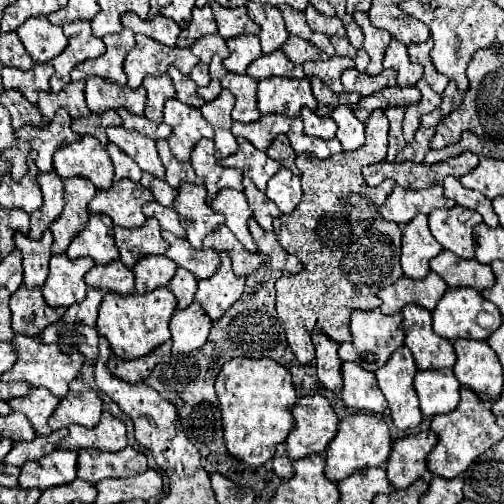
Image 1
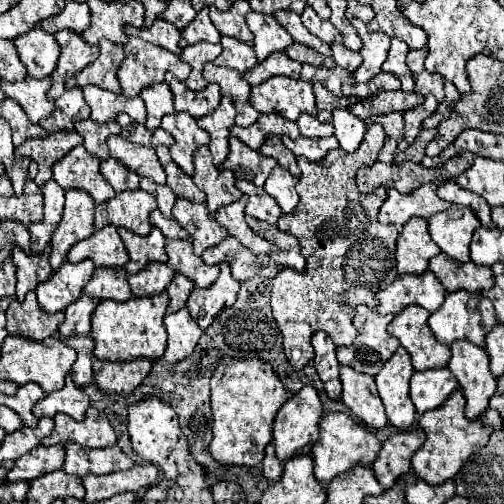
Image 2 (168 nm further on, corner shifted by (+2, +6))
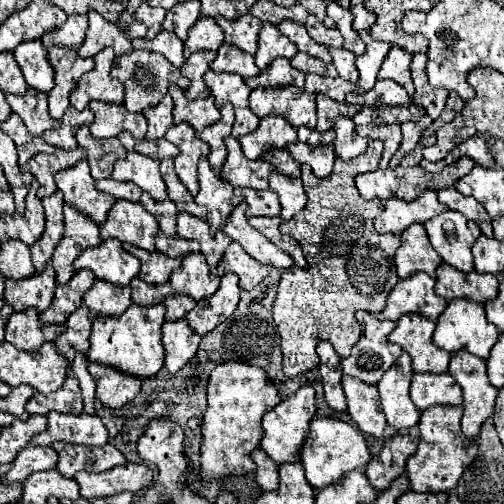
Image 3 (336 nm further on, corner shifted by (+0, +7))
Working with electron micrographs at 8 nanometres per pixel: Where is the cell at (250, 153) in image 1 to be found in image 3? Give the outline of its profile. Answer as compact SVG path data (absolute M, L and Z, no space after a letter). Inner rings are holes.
M234 136L226 138L226 148L228 148L228 158L222 168L222 178L234 188L266 190L268 178L274 172L272 164L264 160L248 160L242 154L240 142Z

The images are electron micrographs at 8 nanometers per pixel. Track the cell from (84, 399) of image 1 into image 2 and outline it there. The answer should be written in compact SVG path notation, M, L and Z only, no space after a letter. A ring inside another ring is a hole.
M66 377L66 385L60 391L54 391L46 395L42 401L34 405L36 417L54 417L56 413L66 413L76 421L82 421L86 417L86 409L90 407L90 399L86 391L78 385L74 385L72 377Z

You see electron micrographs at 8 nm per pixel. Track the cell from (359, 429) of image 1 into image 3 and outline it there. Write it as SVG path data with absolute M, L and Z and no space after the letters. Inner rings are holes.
M314 416L308 436L300 448L300 464L304 466L306 480L312 484L314 490L322 490L324 486L332 484L340 476L352 470L364 470L370 460L370 450L366 446L364 436L350 426L348 422L336 420L336 418L324 418L324 416Z

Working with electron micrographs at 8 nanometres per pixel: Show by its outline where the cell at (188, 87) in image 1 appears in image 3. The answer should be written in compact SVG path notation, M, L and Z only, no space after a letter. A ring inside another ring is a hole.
M170 84L168 94L174 100L174 122L176 124L190 124L196 132L202 132L206 126L212 126L216 120L220 120L220 110L216 108L212 96L204 100L188 100L184 96L184 90L176 84Z

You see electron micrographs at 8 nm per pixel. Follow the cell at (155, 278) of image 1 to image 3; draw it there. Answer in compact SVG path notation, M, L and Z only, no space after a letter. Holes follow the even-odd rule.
M134 278L130 282L132 288L132 302L138 306L154 306L164 302L164 298L172 296L172 286L170 282L166 284L146 284L140 278Z

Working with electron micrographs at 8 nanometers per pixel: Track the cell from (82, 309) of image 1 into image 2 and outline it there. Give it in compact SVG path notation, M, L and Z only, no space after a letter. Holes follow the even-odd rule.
M82 295L76 303L68 305L64 323L58 327L60 335L64 335L64 337L66 335L88 335L94 307L96 307L96 301L86 295Z

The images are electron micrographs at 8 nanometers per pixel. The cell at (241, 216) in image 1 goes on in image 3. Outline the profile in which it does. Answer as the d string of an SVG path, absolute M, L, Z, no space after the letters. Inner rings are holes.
M244 202L234 208L234 212L230 214L230 220L228 220L228 224L224 226L222 232L228 234L234 242L238 242L244 248L244 252L248 252L260 264L272 264L272 266L284 268L284 270L294 266L294 260L286 252L282 252L264 234L256 232L248 224Z

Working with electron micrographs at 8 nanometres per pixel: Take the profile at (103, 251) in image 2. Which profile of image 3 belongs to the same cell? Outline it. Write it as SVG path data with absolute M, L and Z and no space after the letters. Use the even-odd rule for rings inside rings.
M104 240L98 248L84 250L74 260L74 270L88 268L98 280L106 280L116 286L128 286L138 276L140 260L122 248L120 240Z

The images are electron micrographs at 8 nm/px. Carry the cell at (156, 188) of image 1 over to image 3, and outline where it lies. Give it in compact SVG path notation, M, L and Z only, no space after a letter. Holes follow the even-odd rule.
M146 200L146 210L156 216L160 230L166 236L176 236L176 214L178 214L178 210L170 200L164 200L164 202Z

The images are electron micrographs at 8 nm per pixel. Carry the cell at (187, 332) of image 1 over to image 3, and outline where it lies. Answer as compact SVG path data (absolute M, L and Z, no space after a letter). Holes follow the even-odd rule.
M186 320L166 322L162 326L162 346L166 350L164 368L170 374L176 374L194 358L198 344L200 344L200 336L190 330Z

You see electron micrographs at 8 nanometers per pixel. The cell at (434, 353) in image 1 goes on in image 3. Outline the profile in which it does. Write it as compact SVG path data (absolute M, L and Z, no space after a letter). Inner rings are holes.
M406 314L396 322L390 340L410 354L414 372L444 374L448 370L452 354L436 348L432 344L432 334L434 334L432 320L416 314Z

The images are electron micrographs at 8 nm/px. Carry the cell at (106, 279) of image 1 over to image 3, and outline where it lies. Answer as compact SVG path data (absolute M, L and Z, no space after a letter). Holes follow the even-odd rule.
M96 280L84 294L84 304L94 316L120 316L132 304L130 288L108 284L106 280Z

